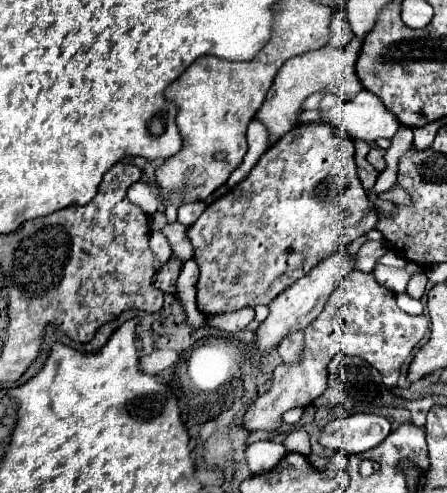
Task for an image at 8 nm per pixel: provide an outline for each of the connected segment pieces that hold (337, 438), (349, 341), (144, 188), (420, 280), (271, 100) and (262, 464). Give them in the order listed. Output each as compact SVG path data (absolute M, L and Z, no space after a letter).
M352 414L332 420L320 432L320 444L330 450L344 450L348 454L362 454L376 448L388 434L390 422L378 414Z
M354 270L332 292L328 304L316 320L304 330L302 360L296 364L276 366L272 376L272 388L248 406L242 426L246 430L278 430L282 426L282 414L292 408L304 408L312 404L326 390L328 364L340 354L356 354L380 370L384 384L394 388L400 378L400 366L410 356L412 348L422 340L428 330L426 316L410 316L396 306L396 294L376 282L372 272Z
M138 180L138 182L134 182L134 184L130 186L128 198L130 198L130 202L138 204L146 214L154 214L154 212L160 208L160 204L162 204L162 200L160 200L160 196L158 196L158 190L152 188L152 186L150 186L148 182L144 182L144 180Z
M424 272L414 274L414 278L410 278L410 282L408 282L408 290L406 292L412 298L422 298L424 296L424 290L426 290L426 282L428 282L428 278L426 278Z
M356 38L352 44L348 44L342 50L324 46L320 50L314 52L306 52L294 60L288 60L282 70L276 74L276 80L272 84L272 88L268 90L268 96L262 104L262 108L256 112L256 120L260 120L266 130L268 130L268 144L276 144L280 140L280 136L284 136L292 126L296 126L300 114L302 114L302 102L318 92L318 90L332 90L334 94L338 94L342 98L342 102L354 98L354 94L358 94L362 90L360 80L356 78L356 58L358 58L358 50L360 50L360 40Z
M254 442L246 448L246 460L252 474L264 474L272 470L286 454L286 446L276 442Z

